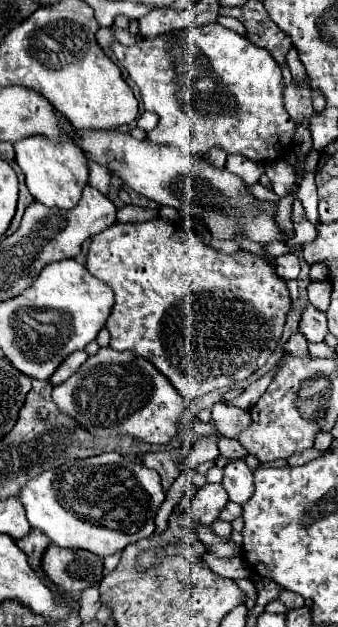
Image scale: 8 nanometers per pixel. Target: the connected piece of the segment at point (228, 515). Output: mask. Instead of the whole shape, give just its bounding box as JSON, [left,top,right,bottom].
[220,502,242,522]

